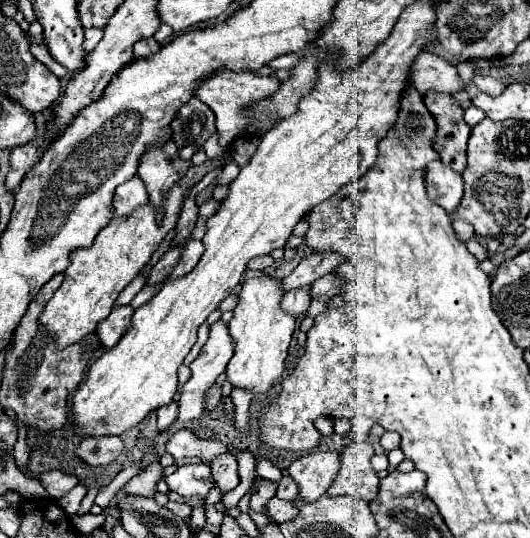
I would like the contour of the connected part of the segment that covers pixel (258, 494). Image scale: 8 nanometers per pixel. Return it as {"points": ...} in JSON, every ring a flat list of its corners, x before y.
{"points":[[257,476,251,484,251,490,249,490,251,492,251,510,267,514,265,504,271,500,271,496,275,496,275,490,277,490,277,482,263,480]]}

